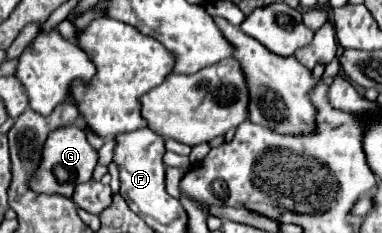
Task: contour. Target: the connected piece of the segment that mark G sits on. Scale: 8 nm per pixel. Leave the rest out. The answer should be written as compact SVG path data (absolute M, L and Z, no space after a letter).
M70 124L52 132L44 144L44 160L32 180L34 192L56 192L62 196L72 196L74 186L92 178L94 166L98 164L98 152L86 140L84 130L78 124Z

